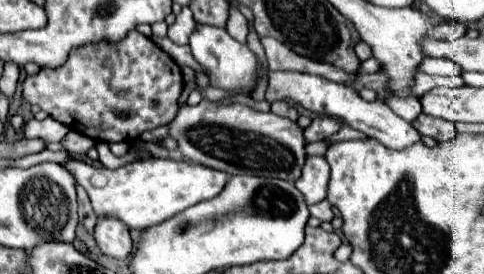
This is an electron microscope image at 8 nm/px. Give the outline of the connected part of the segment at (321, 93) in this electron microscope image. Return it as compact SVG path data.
M270 71L268 73L268 87L266 87L266 101L278 101L278 99L292 99L298 105L302 105L308 111L314 113L328 113L334 117L340 117L348 127L362 131L364 135L378 139L386 147L392 149L404 149L416 141L420 141L420 133L406 123L402 117L398 117L386 103L382 101L364 101L356 89L328 81L324 77L316 77L310 73L300 73L300 71Z

